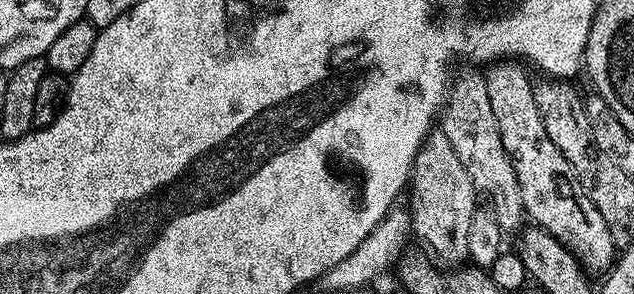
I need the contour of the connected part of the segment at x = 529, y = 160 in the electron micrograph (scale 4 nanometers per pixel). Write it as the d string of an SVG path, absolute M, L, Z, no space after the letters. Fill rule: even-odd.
M498 60L487 69L490 71L485 71L484 77L496 124L500 124L500 140L504 140L504 148L520 184L526 218L559 238L571 255L582 261L584 269L605 275L616 259L612 232L608 232L608 224L604 224L604 216L600 216L596 204L588 200L572 164L564 160L564 152L548 140L544 120L540 120L540 108L536 108L532 81L518 66L521 65L514 60Z

